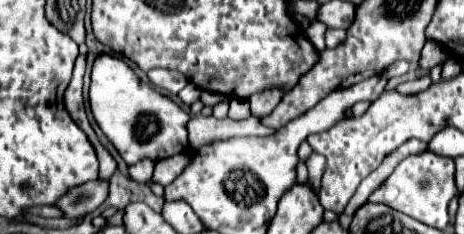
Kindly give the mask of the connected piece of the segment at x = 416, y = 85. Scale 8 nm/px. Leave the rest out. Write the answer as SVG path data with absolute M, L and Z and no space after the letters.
M422 76L422 78L418 78L418 80L412 80L412 82L404 82L404 84L400 84L396 90L398 90L400 94L416 94L416 92L426 90L428 86L430 86L430 76Z

